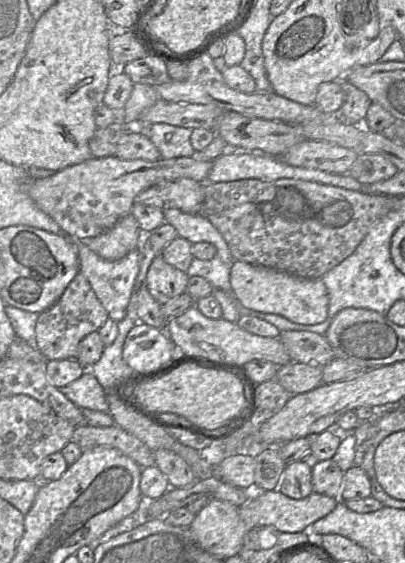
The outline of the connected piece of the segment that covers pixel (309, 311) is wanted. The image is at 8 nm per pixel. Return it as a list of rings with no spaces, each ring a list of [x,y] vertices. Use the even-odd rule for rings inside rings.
[[[235,260],[230,270],[234,298],[244,307],[276,314],[296,324],[315,325],[328,317],[329,295],[321,278],[302,278],[287,272]]]

